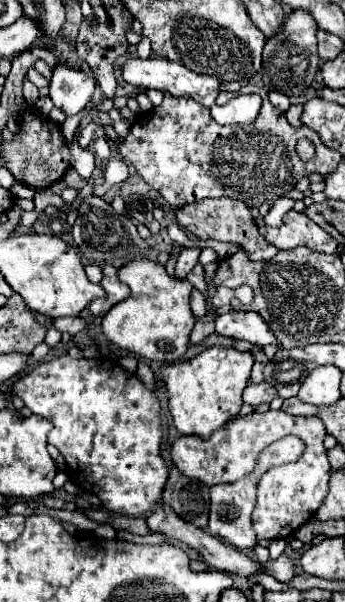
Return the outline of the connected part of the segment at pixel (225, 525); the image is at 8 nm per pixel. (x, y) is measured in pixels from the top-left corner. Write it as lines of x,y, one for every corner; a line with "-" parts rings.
248,475
236,483
214,485
210,489
210,523
208,523
210,533
242,551
252,551
258,545
256,533
250,523
250,513
256,505
256,483
258,483
256,479
258,477
260,475

